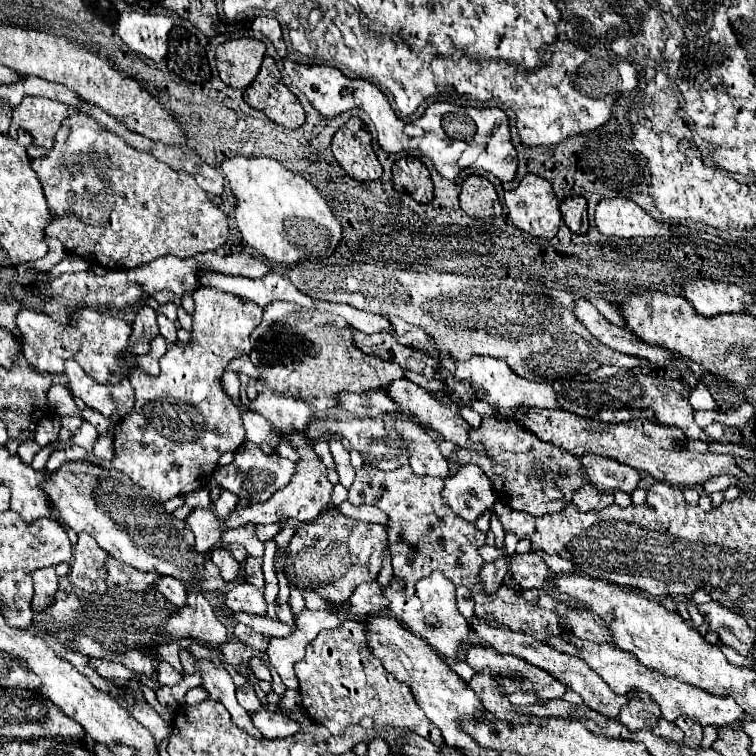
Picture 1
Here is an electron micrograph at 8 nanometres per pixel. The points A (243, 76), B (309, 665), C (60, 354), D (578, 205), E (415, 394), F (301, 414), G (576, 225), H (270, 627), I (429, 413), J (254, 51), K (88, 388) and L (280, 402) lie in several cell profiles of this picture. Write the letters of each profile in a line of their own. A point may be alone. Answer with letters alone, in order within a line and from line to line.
A J
B
C
D G
E I
F L
H
K

